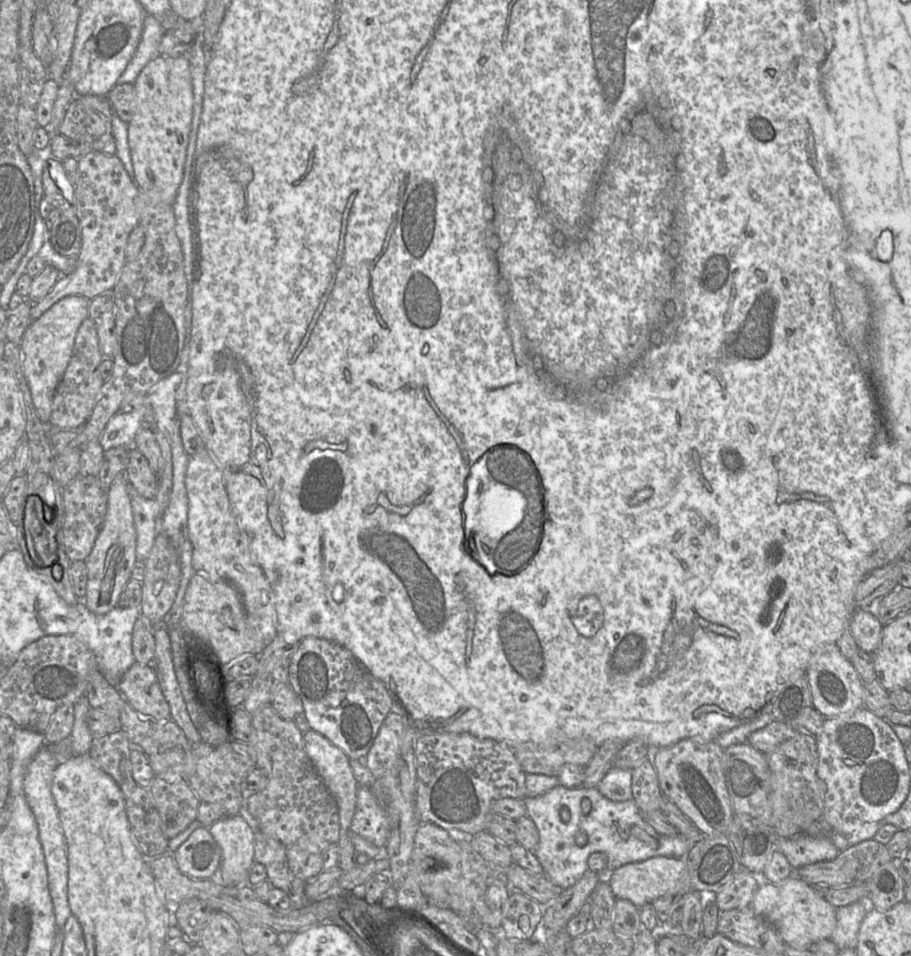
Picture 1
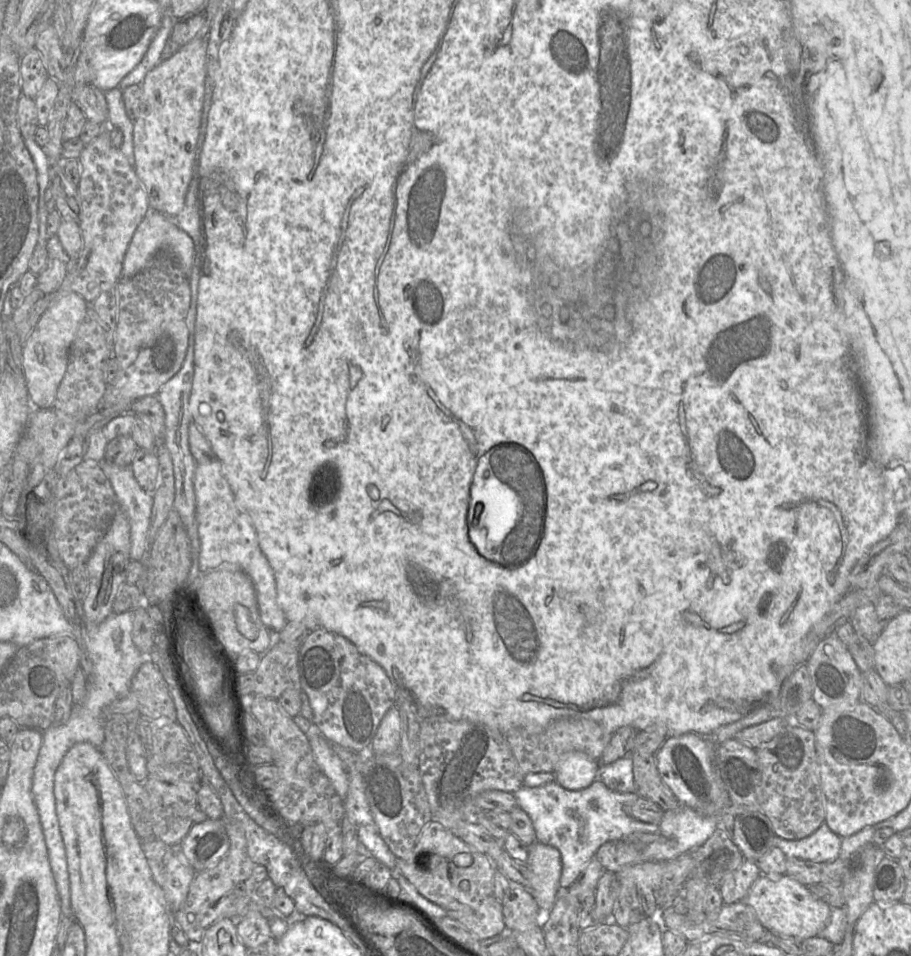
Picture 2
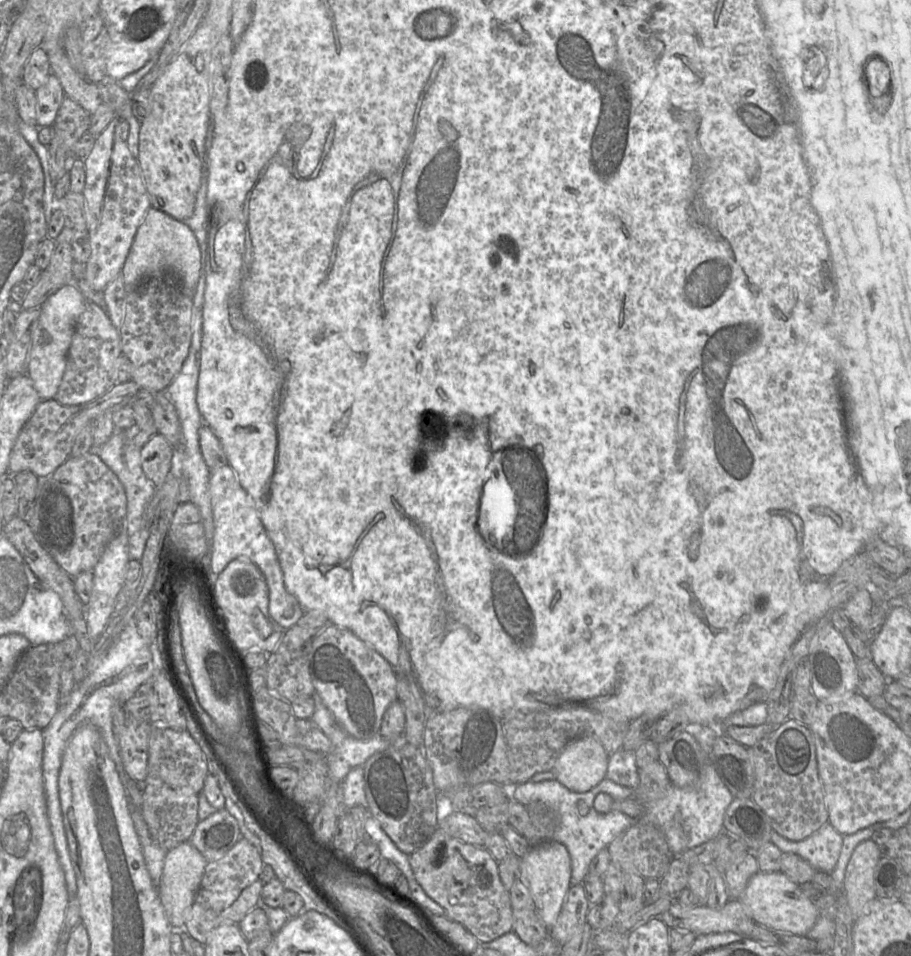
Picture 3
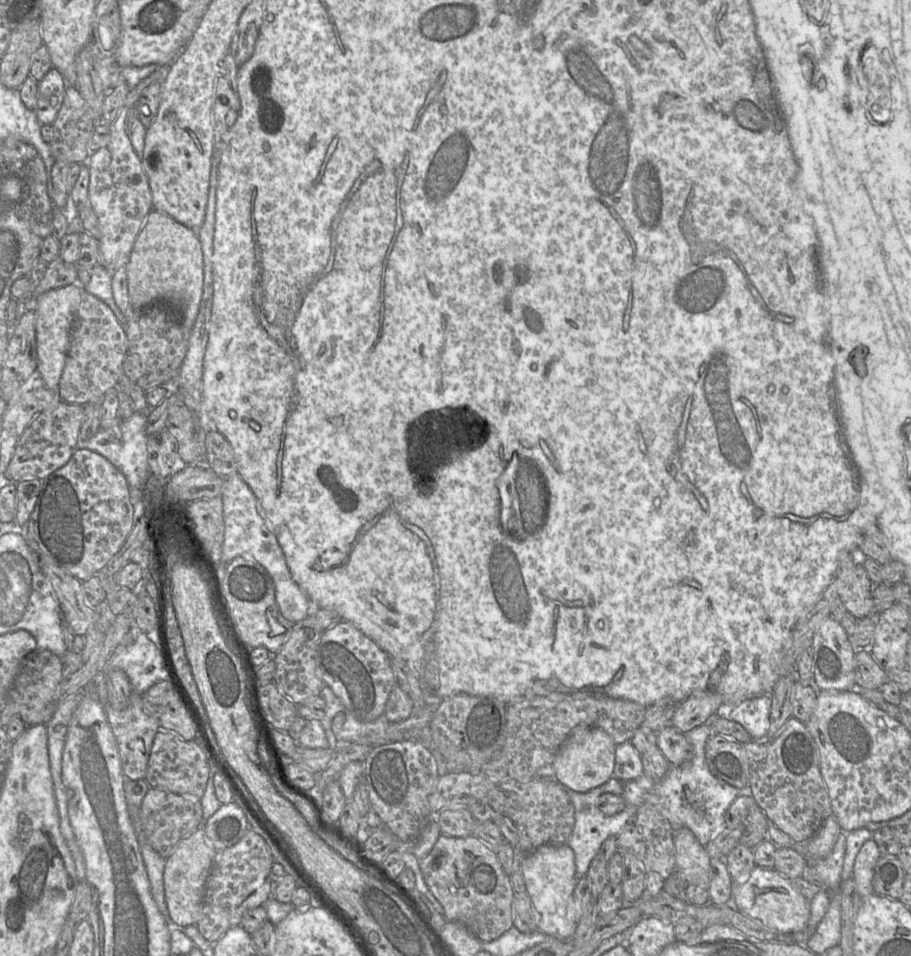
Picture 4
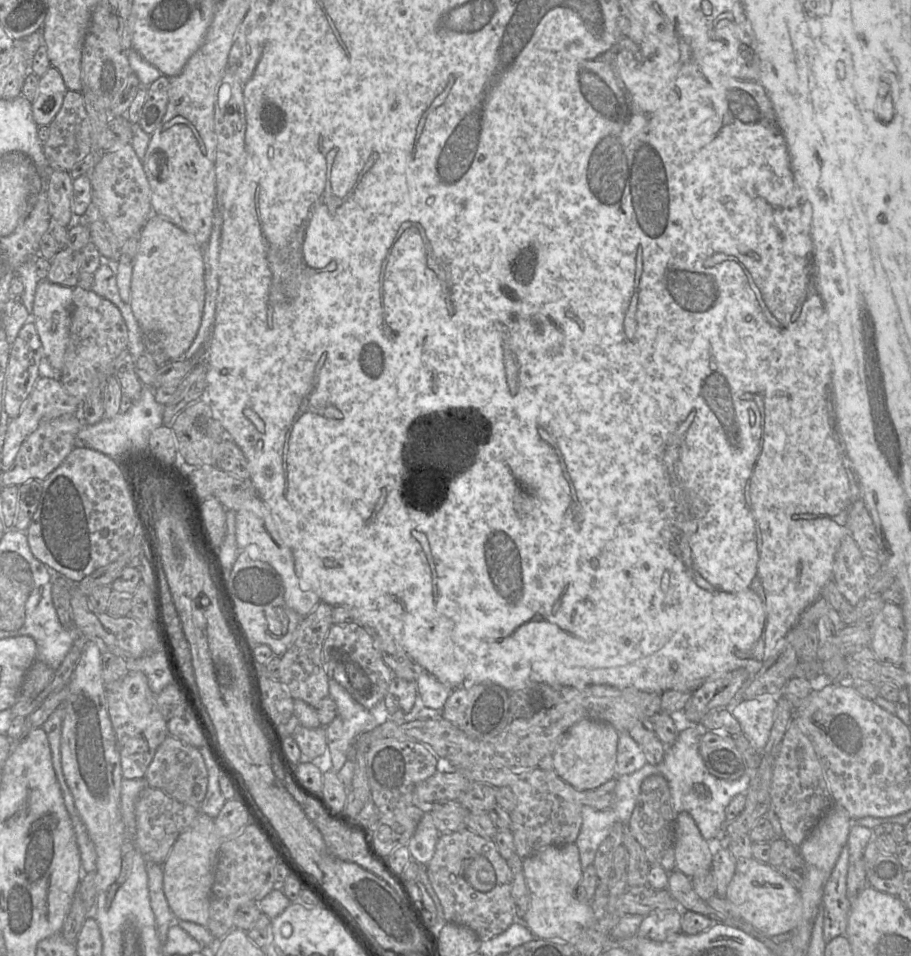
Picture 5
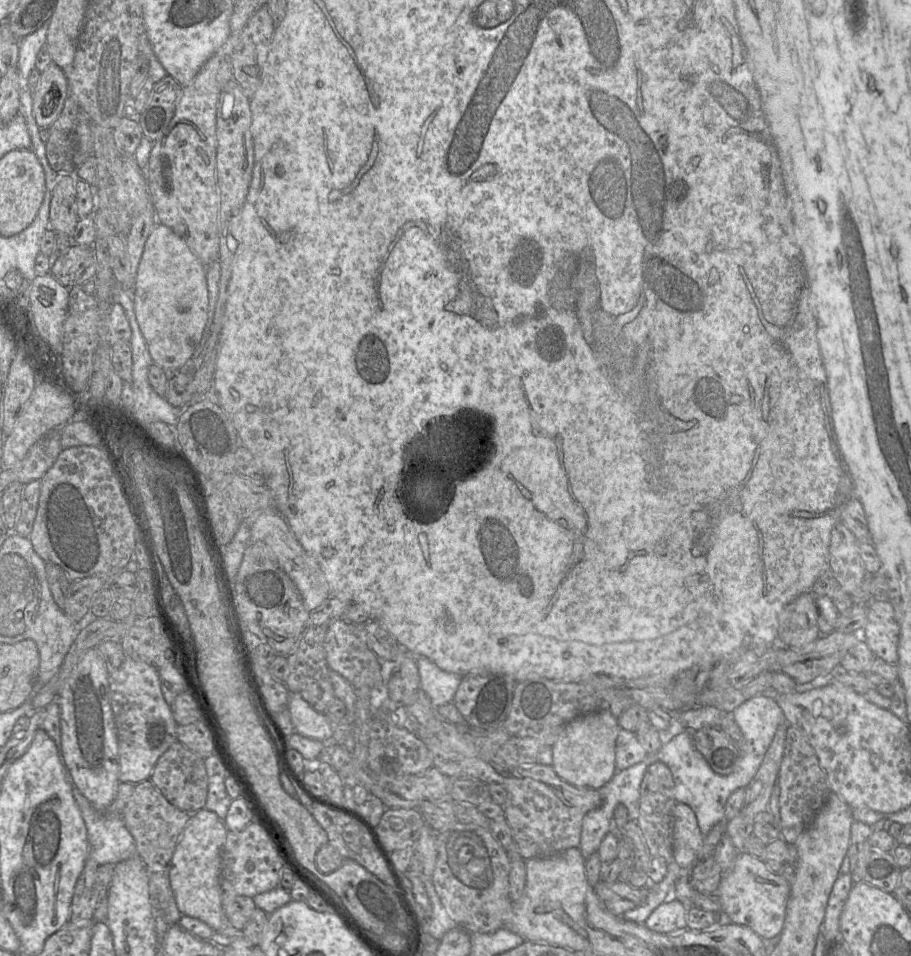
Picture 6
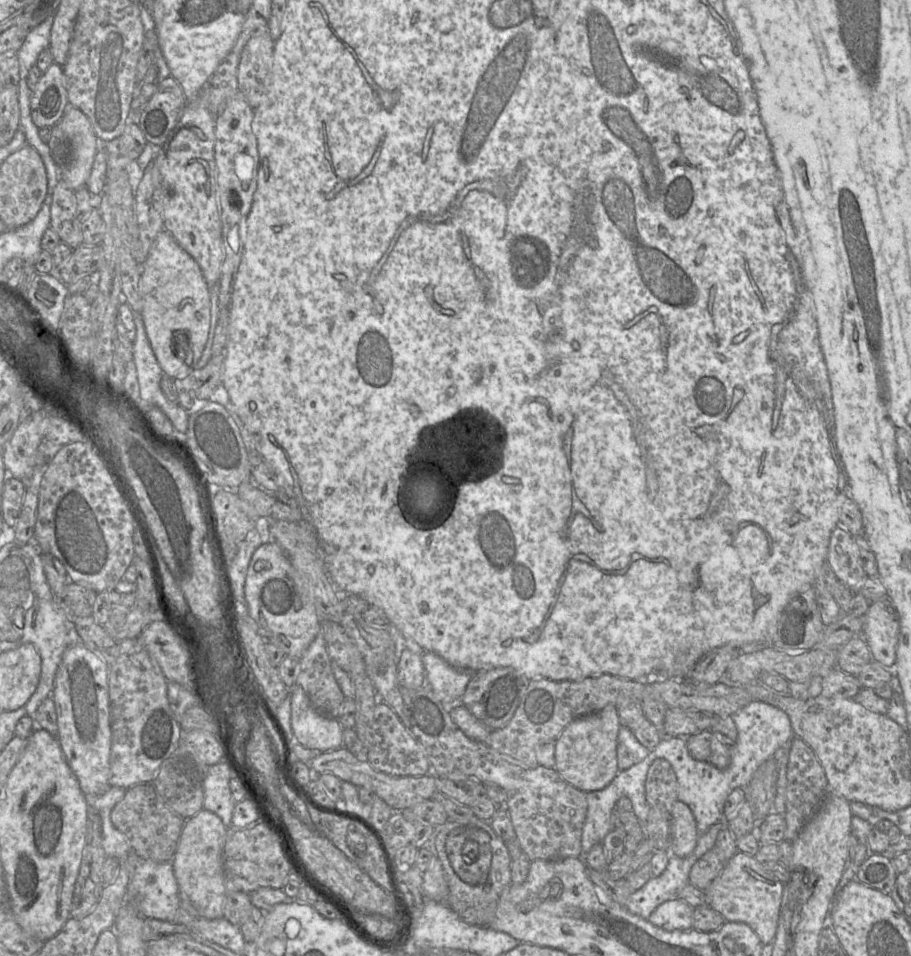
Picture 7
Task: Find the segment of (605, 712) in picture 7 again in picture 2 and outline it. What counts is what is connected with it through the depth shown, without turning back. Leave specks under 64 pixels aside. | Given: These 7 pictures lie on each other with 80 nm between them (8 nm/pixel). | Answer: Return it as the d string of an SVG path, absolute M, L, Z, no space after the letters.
M570 751L559 759L554 775L555 781L568 790L582 790L599 776L599 761L580 751Z

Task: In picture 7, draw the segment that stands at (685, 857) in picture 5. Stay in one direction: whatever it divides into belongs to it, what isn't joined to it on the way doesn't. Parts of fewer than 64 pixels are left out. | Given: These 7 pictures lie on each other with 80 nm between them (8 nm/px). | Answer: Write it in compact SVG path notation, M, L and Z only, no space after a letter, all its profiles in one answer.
M677 799L671 812L670 853L680 858L688 856L695 849L699 835L692 811Z

